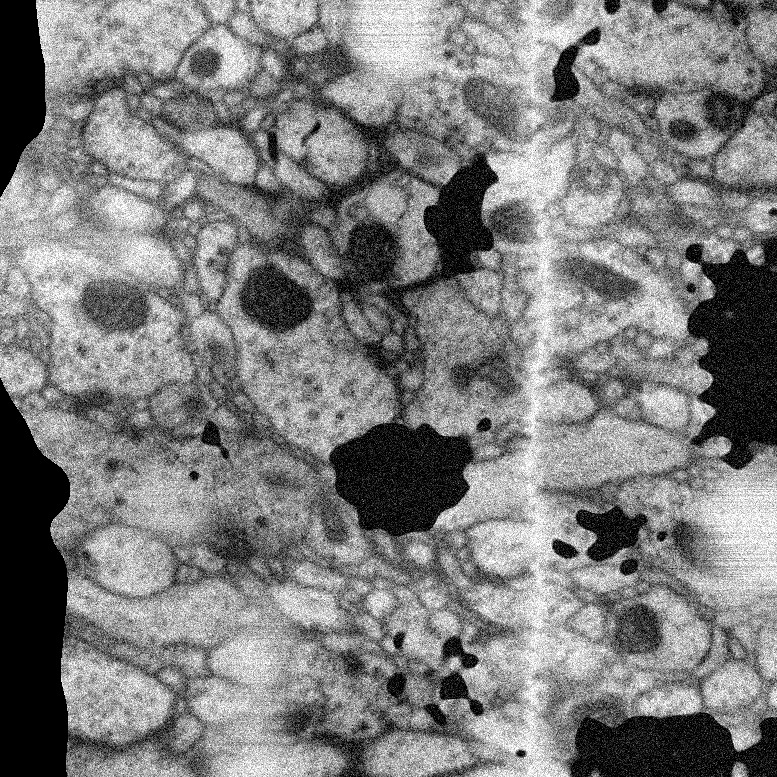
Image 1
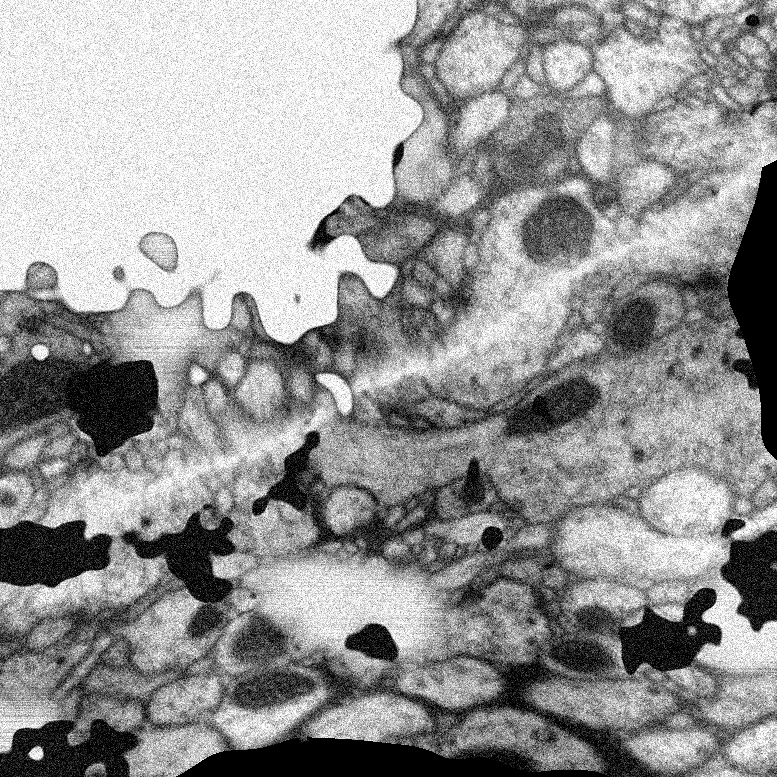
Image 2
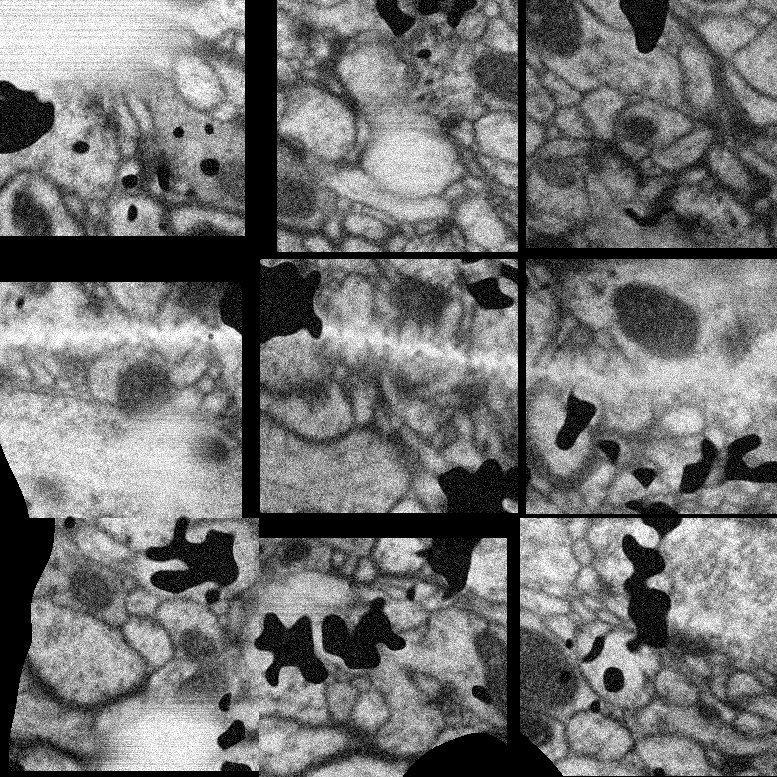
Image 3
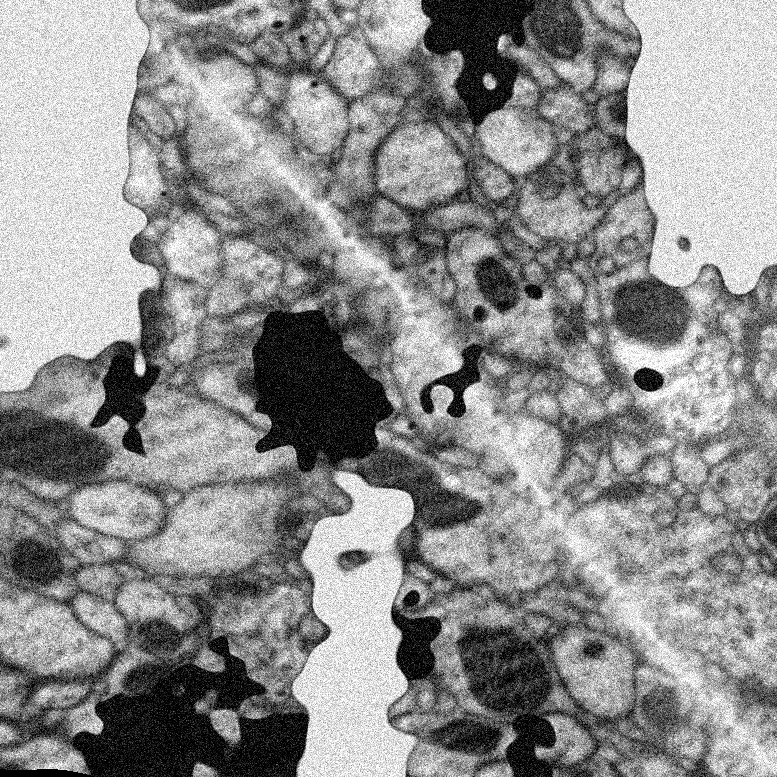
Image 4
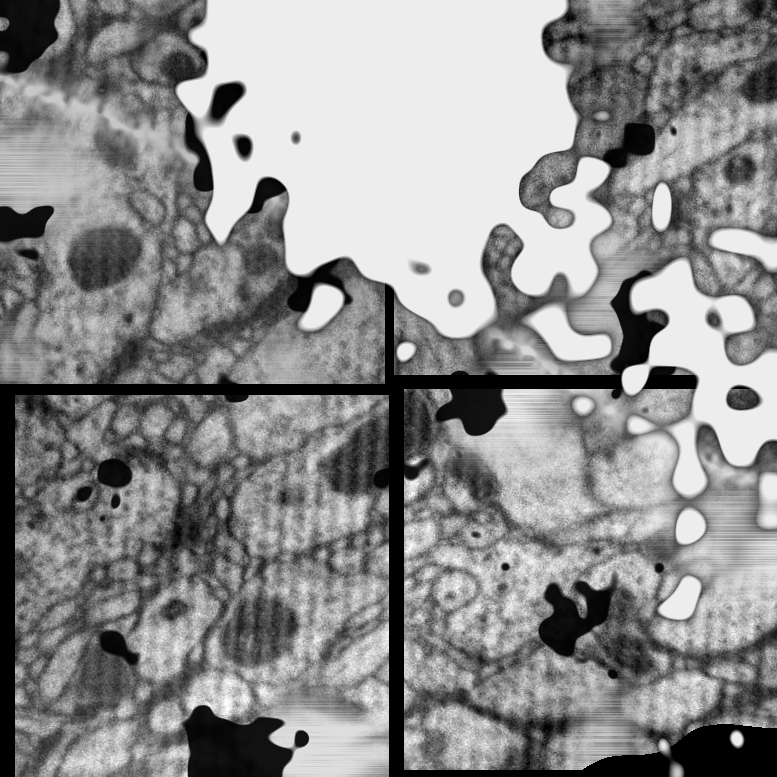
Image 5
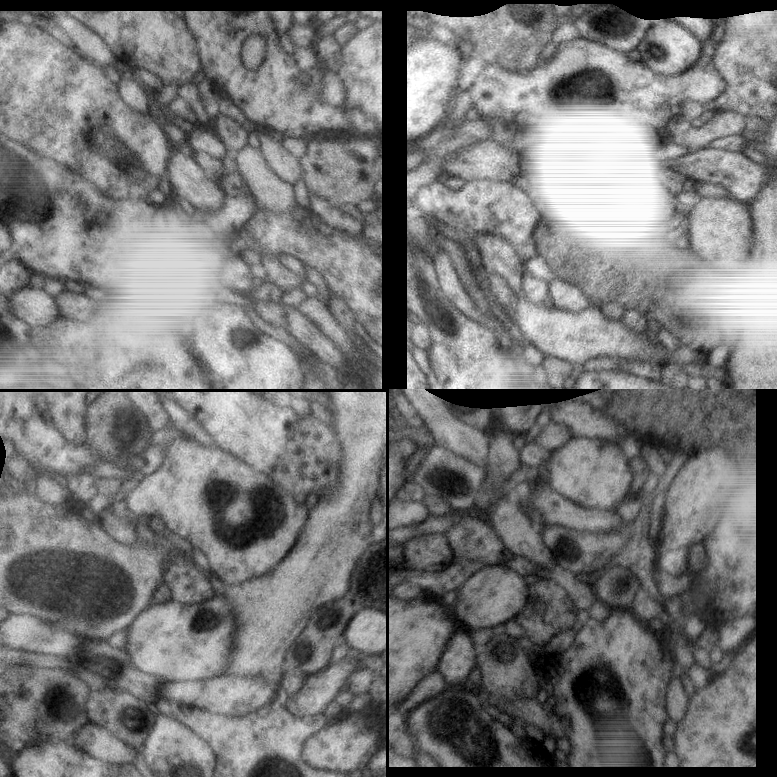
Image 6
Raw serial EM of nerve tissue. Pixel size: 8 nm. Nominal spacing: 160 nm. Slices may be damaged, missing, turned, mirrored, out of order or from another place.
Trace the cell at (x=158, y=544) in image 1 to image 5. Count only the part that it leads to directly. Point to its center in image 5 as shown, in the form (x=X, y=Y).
(x=640, y=475)

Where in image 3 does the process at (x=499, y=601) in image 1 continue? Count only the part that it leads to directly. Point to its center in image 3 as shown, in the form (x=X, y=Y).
(x=540, y=603)

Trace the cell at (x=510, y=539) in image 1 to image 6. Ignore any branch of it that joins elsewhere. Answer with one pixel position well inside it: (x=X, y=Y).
(x=372, y=632)

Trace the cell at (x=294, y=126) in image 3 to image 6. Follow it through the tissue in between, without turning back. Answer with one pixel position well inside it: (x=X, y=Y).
(x=721, y=233)

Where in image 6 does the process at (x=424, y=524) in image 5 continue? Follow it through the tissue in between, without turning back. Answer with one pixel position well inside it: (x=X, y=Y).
(x=35, y=307)

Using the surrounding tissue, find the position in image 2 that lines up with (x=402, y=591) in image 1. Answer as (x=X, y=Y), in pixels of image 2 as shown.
(x=425, y=537)

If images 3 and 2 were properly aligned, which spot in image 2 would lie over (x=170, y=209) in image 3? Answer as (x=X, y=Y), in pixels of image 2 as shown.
(x=587, y=192)

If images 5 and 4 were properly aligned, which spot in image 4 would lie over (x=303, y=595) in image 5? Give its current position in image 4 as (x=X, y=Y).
(x=476, y=637)

